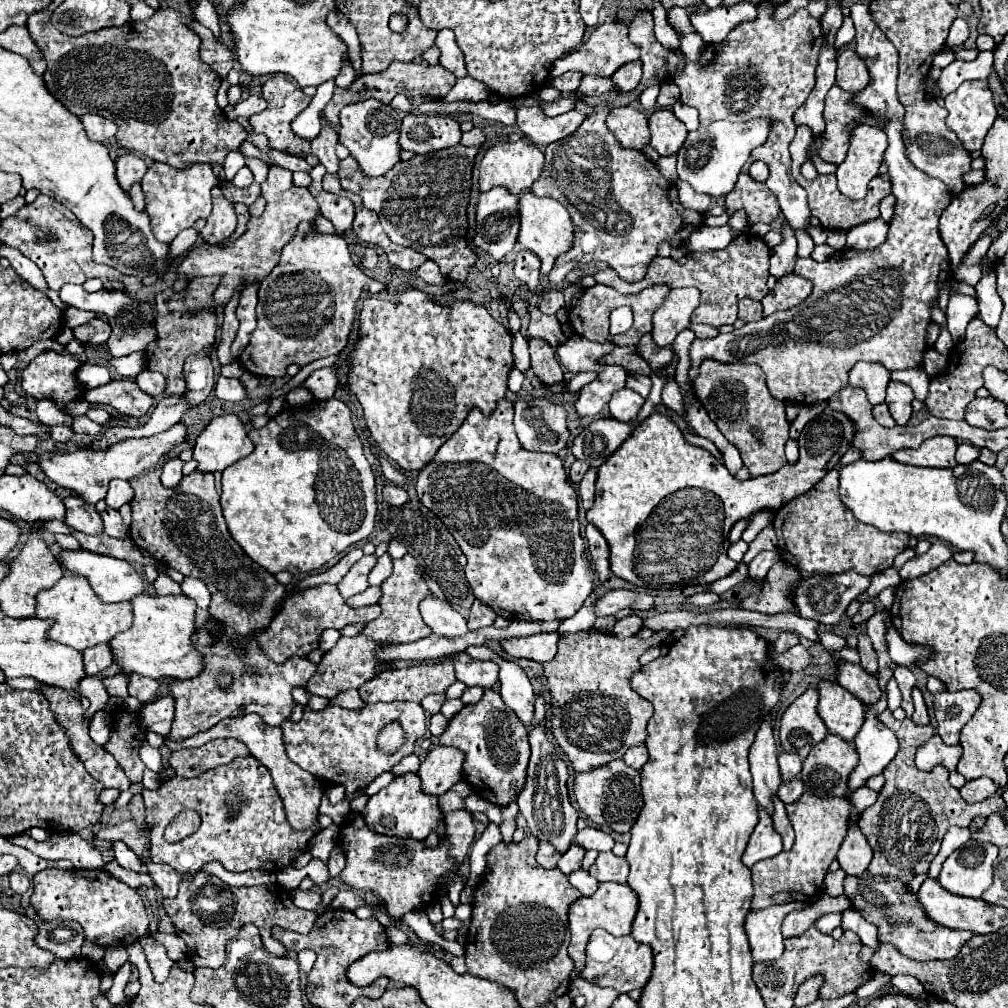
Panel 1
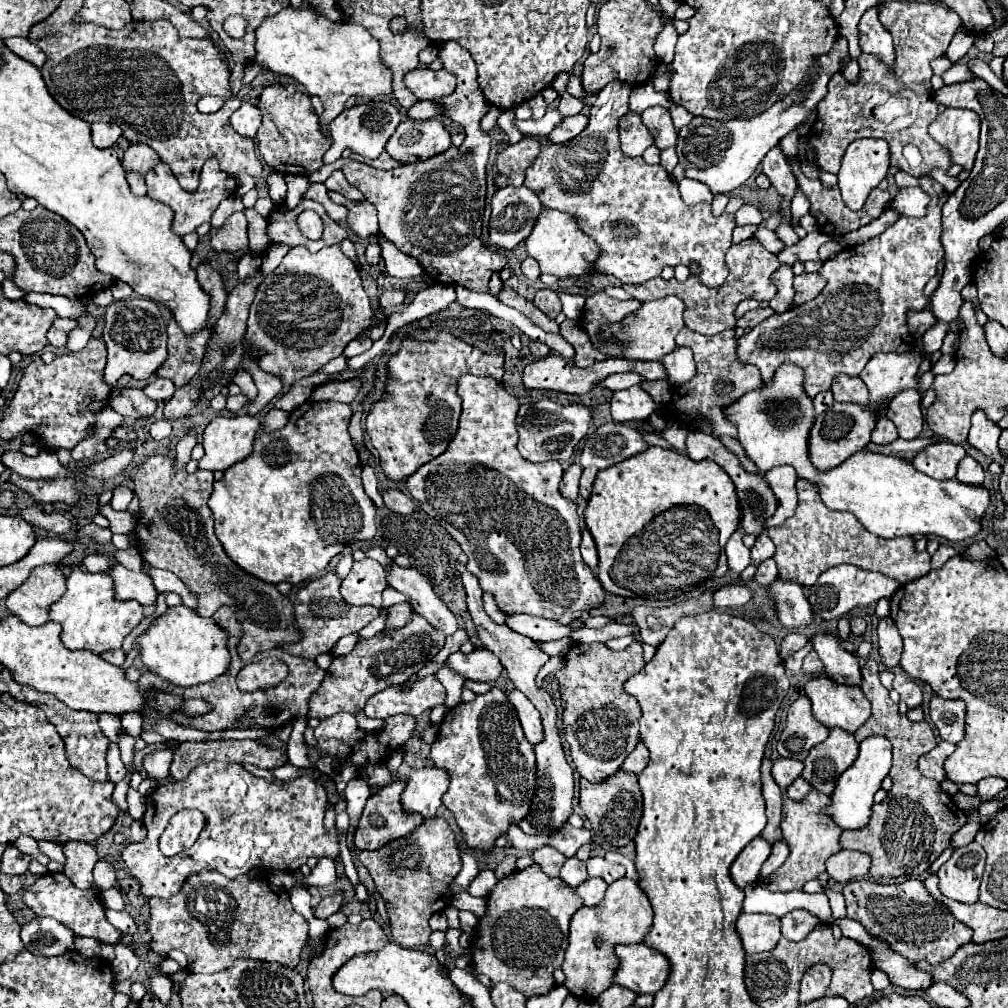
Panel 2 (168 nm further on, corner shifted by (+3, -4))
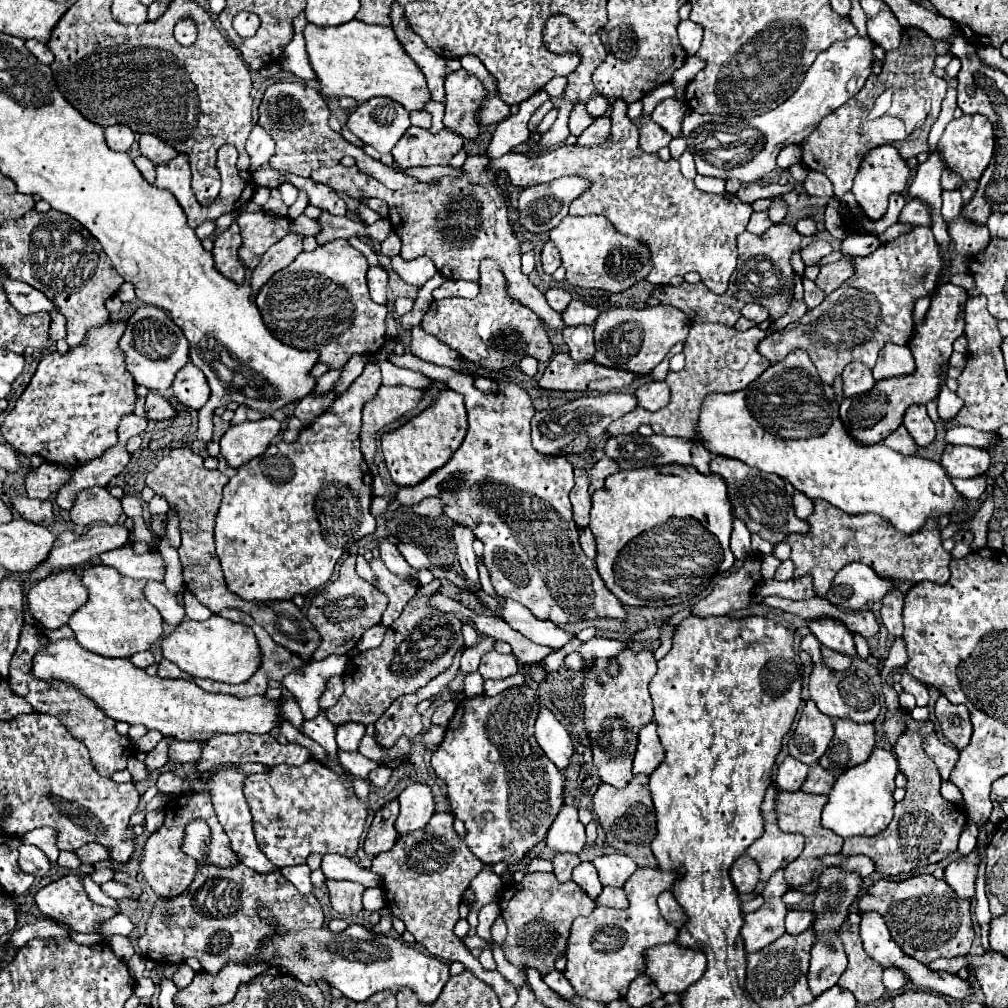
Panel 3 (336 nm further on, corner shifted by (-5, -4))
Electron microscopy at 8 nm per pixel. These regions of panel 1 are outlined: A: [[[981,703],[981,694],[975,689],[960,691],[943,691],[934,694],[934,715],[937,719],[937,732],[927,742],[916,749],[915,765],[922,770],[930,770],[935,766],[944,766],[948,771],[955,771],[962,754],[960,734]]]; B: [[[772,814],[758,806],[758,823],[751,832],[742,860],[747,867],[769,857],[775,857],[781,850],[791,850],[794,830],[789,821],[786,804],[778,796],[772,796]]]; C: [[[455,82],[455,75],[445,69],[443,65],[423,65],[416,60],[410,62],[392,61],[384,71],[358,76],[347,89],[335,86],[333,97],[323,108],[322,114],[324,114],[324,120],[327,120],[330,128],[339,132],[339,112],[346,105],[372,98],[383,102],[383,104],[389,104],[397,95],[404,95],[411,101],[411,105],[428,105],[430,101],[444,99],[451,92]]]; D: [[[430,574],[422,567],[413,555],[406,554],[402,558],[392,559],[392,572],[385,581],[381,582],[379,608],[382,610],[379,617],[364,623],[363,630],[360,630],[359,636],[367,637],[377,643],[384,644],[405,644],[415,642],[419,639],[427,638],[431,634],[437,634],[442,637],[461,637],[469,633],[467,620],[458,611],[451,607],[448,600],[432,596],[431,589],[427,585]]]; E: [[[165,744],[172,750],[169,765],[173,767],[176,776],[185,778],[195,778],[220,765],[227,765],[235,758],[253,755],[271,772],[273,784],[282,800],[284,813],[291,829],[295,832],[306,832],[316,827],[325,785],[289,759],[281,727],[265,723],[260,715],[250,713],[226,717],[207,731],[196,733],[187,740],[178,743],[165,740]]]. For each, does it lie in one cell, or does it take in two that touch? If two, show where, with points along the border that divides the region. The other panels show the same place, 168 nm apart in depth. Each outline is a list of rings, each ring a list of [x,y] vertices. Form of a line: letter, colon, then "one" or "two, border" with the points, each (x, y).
A: two, border (937, 733), (945, 744), (959, 744)
B: two, border (772, 814), (772, 824), (779, 833), (783, 849)
C: one
D: two, border (431, 596), (427, 596), (419, 604), (419, 612), (422, 620), (433, 633)
E: two, border (172, 751), (178, 748), (197, 746), (211, 738), (234, 738), (240, 741), (250, 753)

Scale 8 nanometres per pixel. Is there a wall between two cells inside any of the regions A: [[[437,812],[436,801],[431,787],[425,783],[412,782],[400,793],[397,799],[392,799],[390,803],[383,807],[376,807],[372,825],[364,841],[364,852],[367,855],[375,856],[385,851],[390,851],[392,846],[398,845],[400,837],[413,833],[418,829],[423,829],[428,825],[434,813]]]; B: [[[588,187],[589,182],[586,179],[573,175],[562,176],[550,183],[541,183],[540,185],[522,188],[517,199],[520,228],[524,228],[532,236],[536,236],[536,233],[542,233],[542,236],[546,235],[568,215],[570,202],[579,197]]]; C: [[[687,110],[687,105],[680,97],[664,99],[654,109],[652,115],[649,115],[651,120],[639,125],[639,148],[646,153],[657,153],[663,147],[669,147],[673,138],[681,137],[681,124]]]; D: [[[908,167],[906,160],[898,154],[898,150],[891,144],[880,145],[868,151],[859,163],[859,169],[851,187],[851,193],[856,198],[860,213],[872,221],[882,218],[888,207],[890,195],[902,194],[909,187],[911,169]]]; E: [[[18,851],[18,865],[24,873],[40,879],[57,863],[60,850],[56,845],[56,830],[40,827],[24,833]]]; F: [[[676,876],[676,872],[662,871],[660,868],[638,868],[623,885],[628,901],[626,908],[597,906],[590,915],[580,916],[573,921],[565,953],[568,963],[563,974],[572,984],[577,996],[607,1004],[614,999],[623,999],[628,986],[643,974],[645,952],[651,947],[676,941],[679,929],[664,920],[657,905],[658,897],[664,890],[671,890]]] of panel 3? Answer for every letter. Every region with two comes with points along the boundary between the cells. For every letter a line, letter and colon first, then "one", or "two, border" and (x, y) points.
A: two, border (397, 798), (399, 812), (394, 823), (396, 832), (400, 836)
B: one
C: two, border (651, 120), (659, 124), (673, 137)
D: one
E: two, border (23, 845), (32, 844), (37, 846), (51, 864)
F: one

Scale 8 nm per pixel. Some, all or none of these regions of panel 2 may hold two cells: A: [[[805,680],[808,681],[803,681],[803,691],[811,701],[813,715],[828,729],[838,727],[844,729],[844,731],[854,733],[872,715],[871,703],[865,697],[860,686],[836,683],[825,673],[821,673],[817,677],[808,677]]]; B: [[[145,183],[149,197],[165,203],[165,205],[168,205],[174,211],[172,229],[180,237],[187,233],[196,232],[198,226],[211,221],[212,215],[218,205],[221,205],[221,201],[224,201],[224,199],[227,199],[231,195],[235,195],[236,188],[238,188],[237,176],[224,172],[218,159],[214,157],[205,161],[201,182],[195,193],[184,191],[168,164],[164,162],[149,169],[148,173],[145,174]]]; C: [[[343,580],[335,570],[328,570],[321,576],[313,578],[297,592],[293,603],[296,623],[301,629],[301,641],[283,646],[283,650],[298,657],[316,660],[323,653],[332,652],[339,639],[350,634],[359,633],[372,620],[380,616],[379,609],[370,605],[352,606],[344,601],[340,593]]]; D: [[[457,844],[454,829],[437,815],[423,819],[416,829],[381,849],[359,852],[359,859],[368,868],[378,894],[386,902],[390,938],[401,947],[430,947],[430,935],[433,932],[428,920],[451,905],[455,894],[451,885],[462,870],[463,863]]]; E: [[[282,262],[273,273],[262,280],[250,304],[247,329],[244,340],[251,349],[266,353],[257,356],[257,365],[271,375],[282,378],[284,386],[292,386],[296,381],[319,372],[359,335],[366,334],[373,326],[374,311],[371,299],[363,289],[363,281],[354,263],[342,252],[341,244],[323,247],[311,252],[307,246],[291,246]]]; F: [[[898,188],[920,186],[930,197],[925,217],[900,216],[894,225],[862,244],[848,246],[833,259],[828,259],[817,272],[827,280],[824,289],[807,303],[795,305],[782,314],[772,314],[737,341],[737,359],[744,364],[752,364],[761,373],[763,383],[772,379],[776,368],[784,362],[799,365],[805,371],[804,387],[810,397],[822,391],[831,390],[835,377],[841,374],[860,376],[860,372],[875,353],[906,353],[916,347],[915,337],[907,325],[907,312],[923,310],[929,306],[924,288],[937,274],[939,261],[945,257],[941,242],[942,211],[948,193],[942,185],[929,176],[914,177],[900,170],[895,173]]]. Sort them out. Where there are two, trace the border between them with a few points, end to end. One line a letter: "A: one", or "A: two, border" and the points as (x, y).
A: one
B: one
C: one
D: one
E: one
F: one

